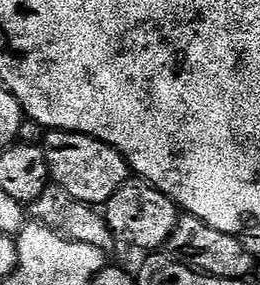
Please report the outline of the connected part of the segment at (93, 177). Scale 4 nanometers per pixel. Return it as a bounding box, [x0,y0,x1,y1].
[44,130,132,208]

